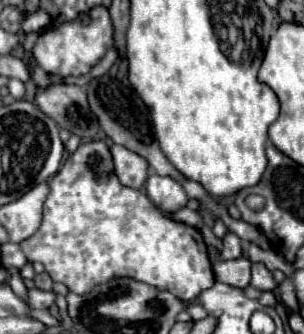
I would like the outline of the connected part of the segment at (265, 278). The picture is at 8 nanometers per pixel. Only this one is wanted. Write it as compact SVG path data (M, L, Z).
M263 263L251 265L251 285L257 287L259 291L273 291L277 287L271 271Z

